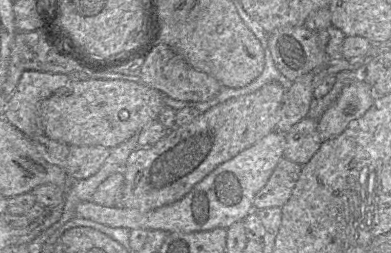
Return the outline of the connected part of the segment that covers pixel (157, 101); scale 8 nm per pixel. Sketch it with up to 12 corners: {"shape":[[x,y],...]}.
{"shape":[[73,79],[39,104],[45,135],[114,148],[158,119],[160,90]]}

